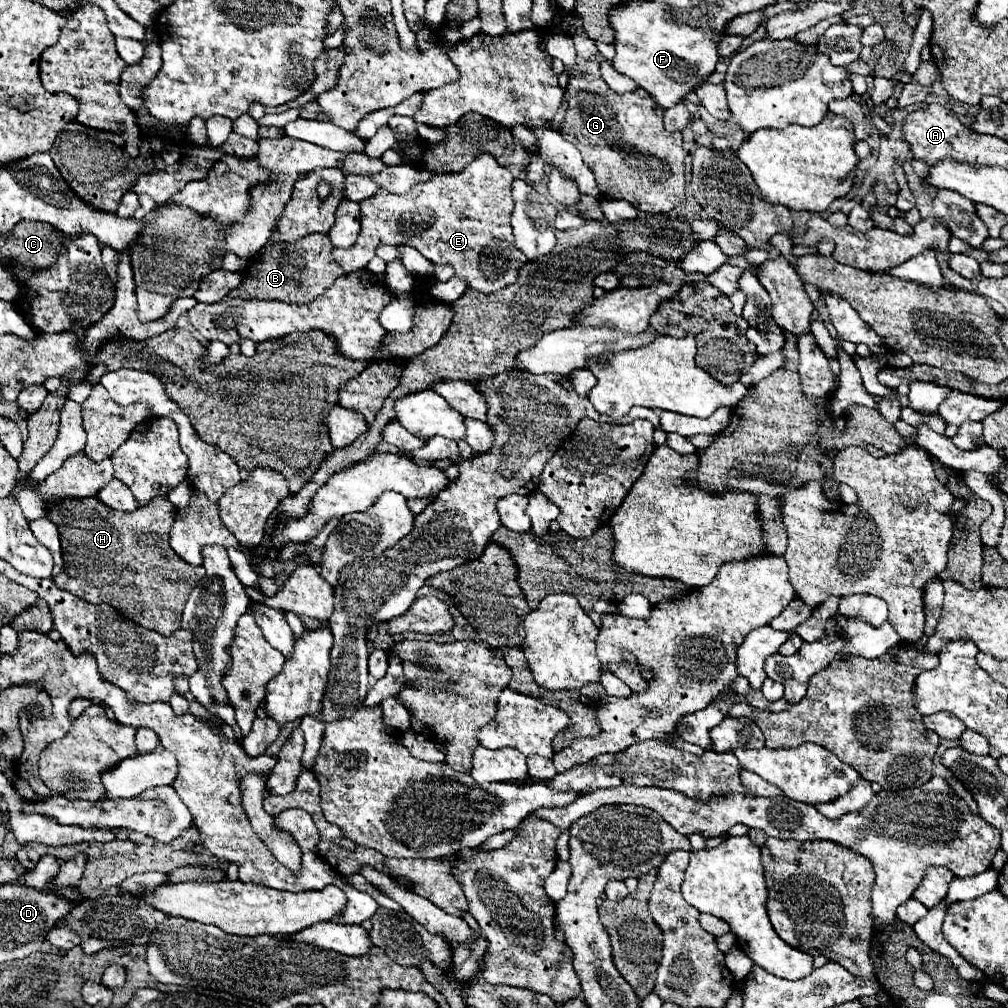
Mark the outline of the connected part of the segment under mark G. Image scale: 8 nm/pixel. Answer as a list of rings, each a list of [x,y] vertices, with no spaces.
[[[571,74],[567,86],[569,110],[561,122],[563,138],[581,150],[583,162],[597,178],[597,186],[605,198],[625,200],[647,214],[669,214],[675,206],[685,204],[685,152],[681,132],[667,132],[663,126],[663,108],[653,98],[641,98],[639,94],[613,94],[601,78],[589,74]]]

